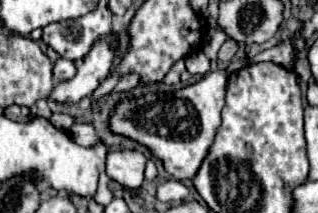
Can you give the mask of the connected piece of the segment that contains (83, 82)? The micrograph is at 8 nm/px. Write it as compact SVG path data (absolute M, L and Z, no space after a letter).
M113 40L95 44L91 52L85 56L83 64L77 68L77 74L71 80L63 80L55 84L49 98L61 104L77 104L85 96L91 96L93 90L109 76L113 62L111 44Z

